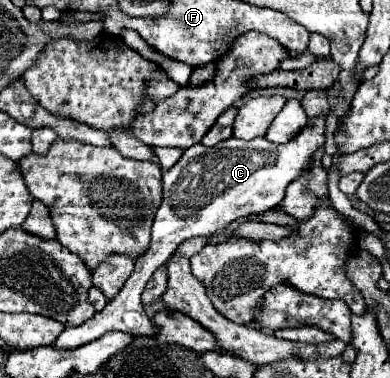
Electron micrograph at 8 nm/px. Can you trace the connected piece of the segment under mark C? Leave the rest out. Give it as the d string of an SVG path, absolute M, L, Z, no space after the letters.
M314 117L310 121L312 123L308 123L300 131L300 135L286 145L264 141L264 137L256 137L250 141L230 137L216 147L204 147L200 143L188 147L182 159L162 175L164 199L156 211L156 219L152 225L152 245L142 257L136 259L134 271L124 283L122 291L100 313L82 323L82 327L66 327L56 339L54 347L76 349L110 331L122 331L134 337L156 335L156 327L144 313L144 307L140 303L140 295L152 273L162 263L166 263L176 247L186 239L198 235L210 237L240 217L258 215L280 205L286 187L308 171L308 167L314 163L316 151L324 145L326 117Z

